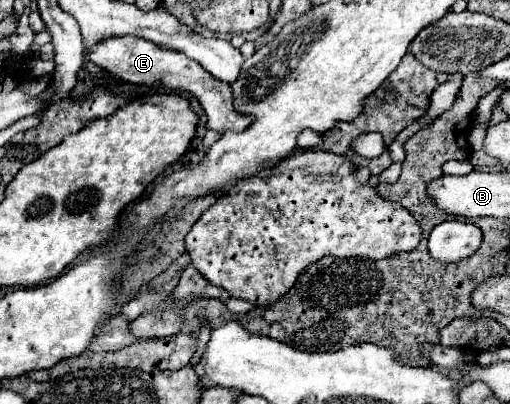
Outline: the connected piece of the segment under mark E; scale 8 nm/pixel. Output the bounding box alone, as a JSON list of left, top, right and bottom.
[89,35,253,133]

